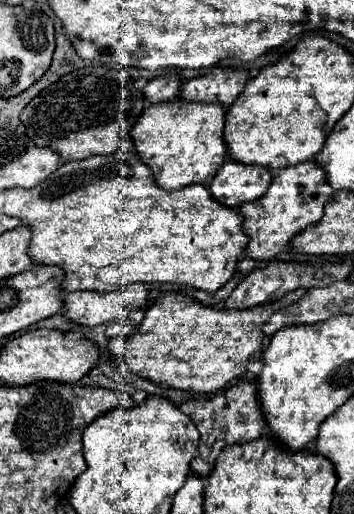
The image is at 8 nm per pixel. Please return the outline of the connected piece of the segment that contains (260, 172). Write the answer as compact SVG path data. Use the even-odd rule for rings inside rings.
M228 159L210 183L210 193L226 207L240 207L242 203L260 199L272 183L268 167L244 165Z

